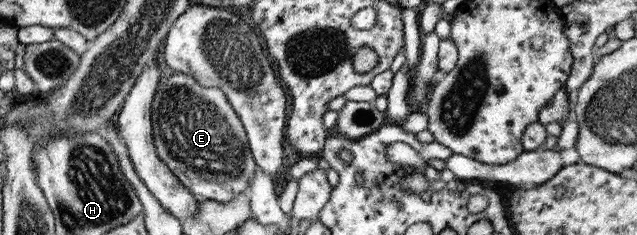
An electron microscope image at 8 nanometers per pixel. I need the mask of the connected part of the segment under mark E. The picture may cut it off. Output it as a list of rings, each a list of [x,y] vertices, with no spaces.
[[[172,72],[158,81],[150,115],[158,159],[190,193],[224,203],[245,192],[257,166],[248,149],[243,125],[222,89],[202,87],[190,75]]]

